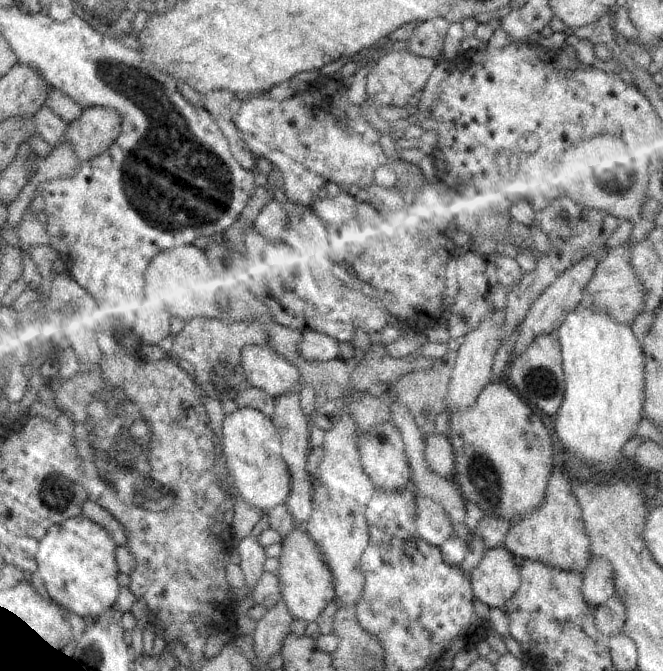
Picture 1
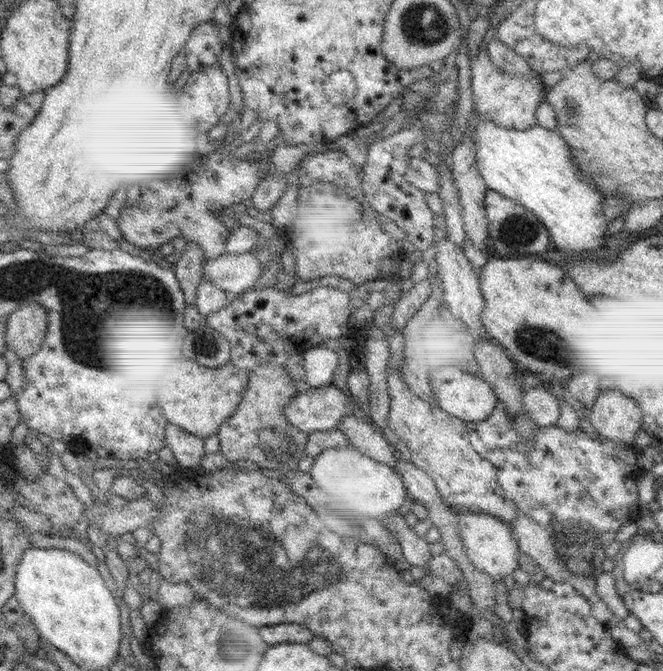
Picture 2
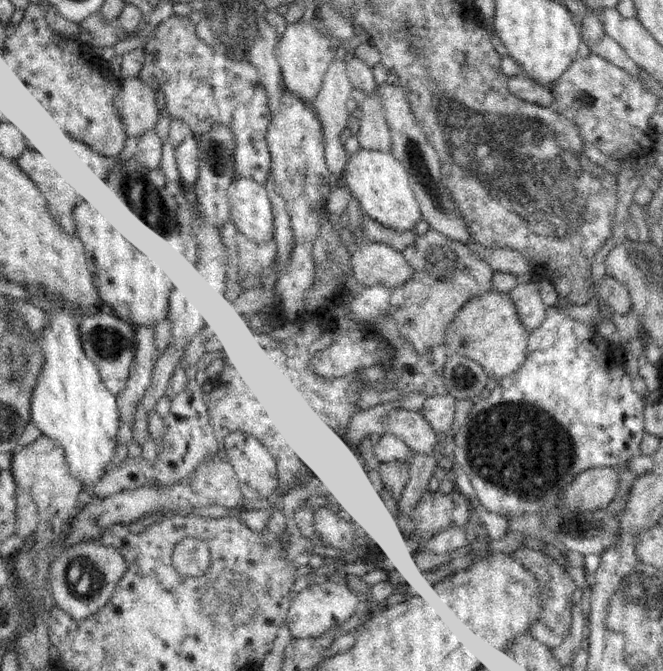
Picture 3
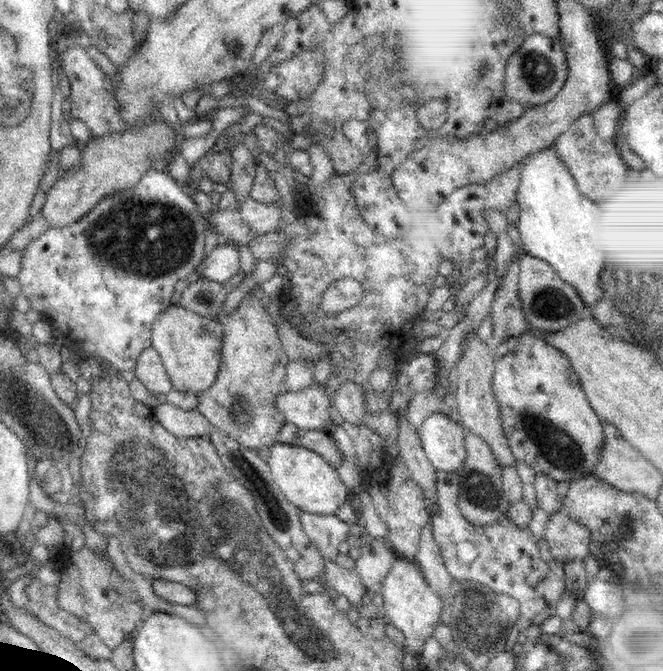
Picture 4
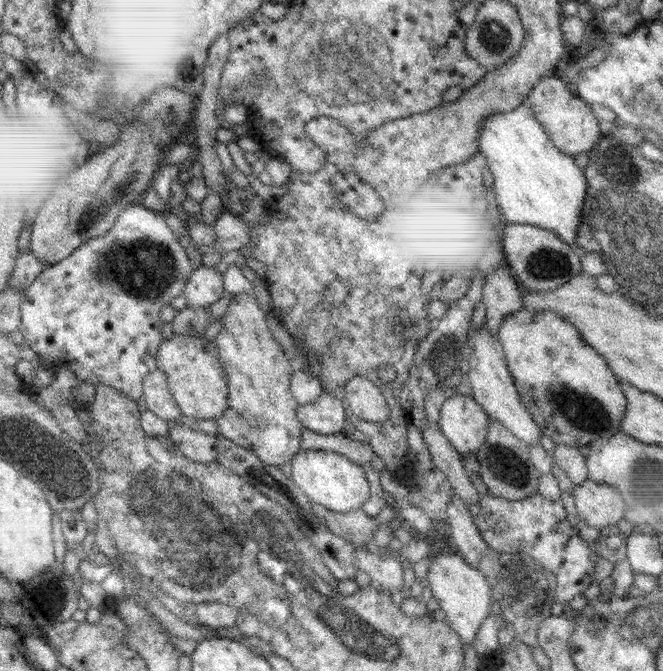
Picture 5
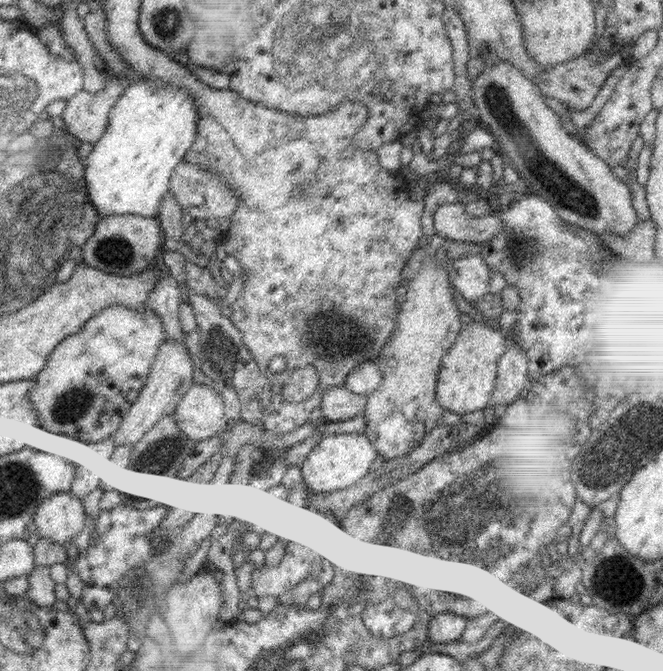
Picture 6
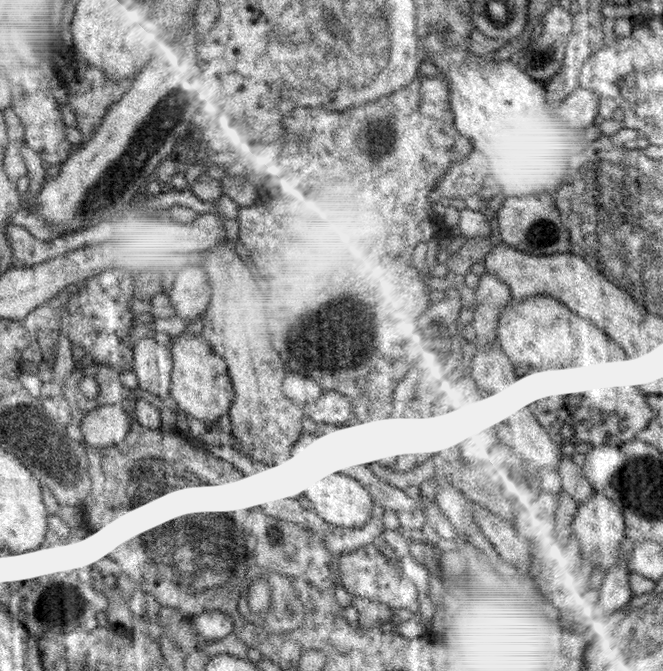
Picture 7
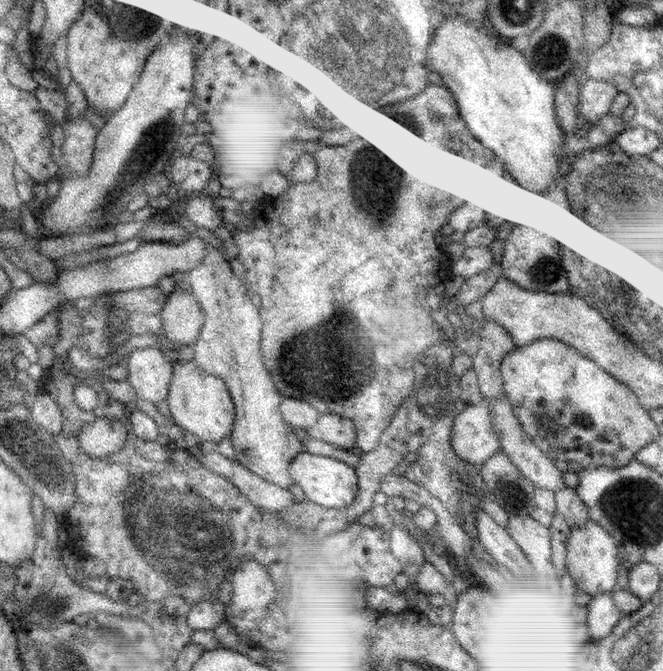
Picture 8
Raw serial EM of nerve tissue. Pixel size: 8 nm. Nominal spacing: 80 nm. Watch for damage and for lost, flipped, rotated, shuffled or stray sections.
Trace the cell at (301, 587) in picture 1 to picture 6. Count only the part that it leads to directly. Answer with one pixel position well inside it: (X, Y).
(188, 610)

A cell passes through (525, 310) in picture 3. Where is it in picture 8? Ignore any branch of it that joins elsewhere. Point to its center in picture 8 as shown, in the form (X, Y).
(151, 373)

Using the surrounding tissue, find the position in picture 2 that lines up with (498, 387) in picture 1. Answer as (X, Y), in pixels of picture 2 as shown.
(485, 265)

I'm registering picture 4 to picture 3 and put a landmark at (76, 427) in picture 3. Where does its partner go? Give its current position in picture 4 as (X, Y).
(565, 219)

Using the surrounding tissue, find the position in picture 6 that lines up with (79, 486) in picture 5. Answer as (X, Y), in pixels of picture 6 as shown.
(586, 478)

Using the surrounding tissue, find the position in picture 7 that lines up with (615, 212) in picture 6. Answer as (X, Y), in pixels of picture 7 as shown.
(52, 218)

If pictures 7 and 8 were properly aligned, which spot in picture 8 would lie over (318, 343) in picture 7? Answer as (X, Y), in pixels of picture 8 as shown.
(314, 365)

